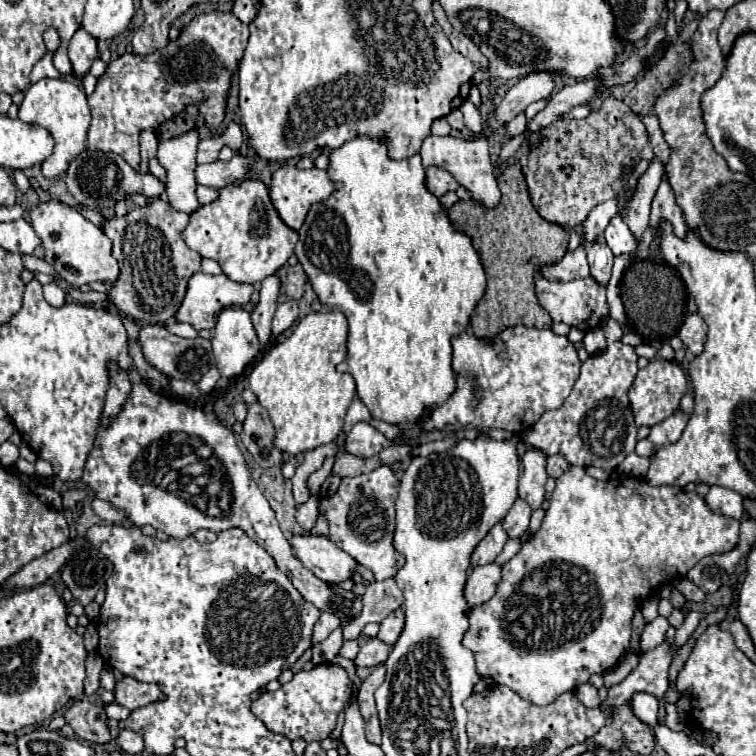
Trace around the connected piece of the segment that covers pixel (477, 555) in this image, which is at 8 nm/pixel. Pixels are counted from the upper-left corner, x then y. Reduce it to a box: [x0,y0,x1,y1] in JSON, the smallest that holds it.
[470,522,506,568]

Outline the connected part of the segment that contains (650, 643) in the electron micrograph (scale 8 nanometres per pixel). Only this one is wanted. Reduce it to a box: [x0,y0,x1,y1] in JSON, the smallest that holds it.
[641,615,668,652]

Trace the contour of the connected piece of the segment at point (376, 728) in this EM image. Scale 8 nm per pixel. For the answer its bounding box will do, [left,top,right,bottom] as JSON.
[366,716,380,744]

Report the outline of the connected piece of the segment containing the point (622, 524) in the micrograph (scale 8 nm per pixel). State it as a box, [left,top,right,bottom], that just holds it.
[462,466,740,706]

